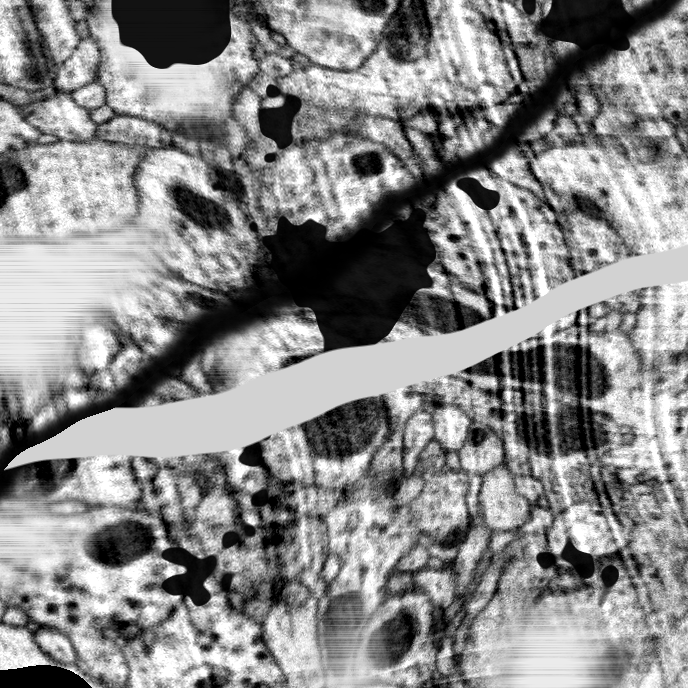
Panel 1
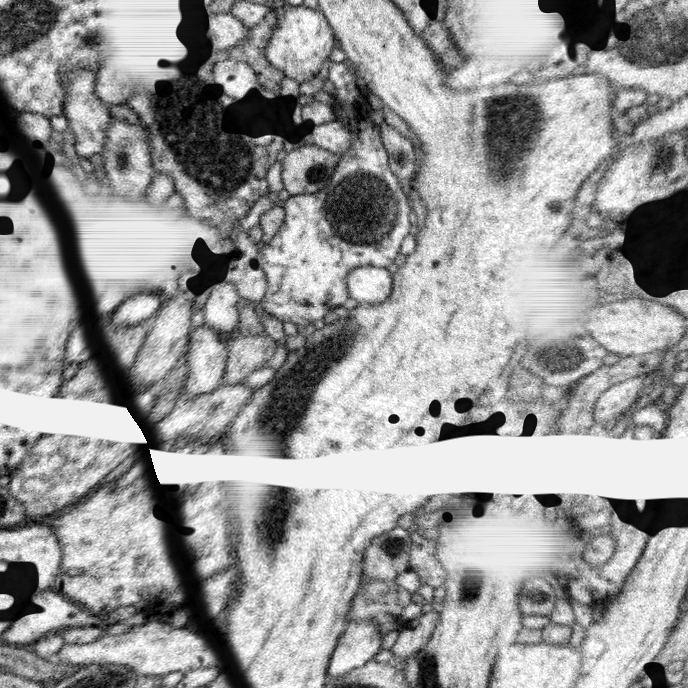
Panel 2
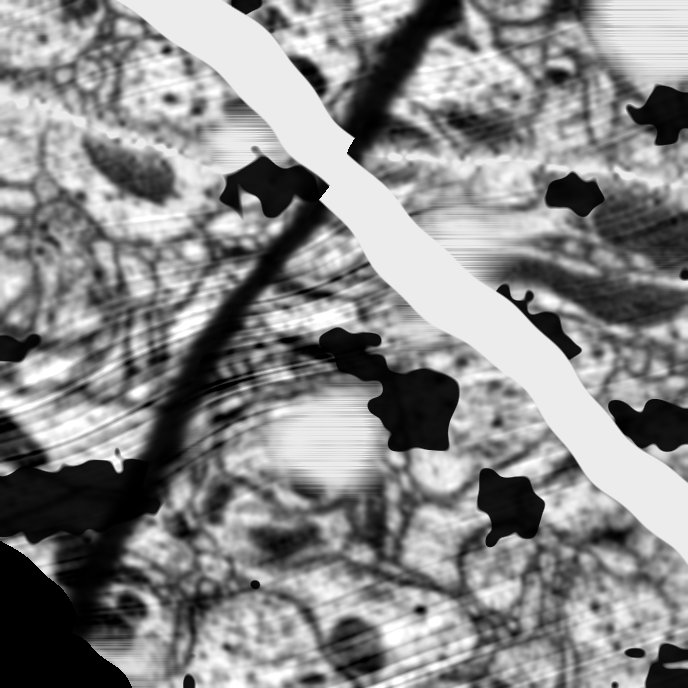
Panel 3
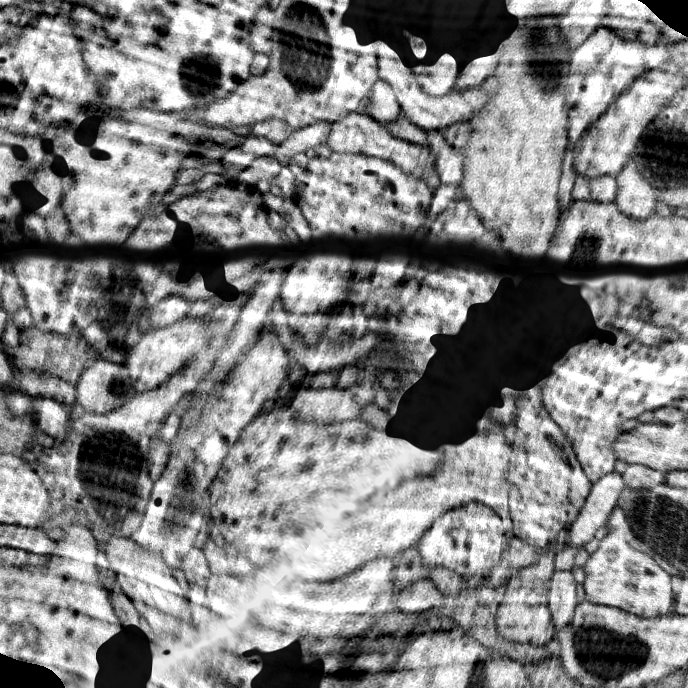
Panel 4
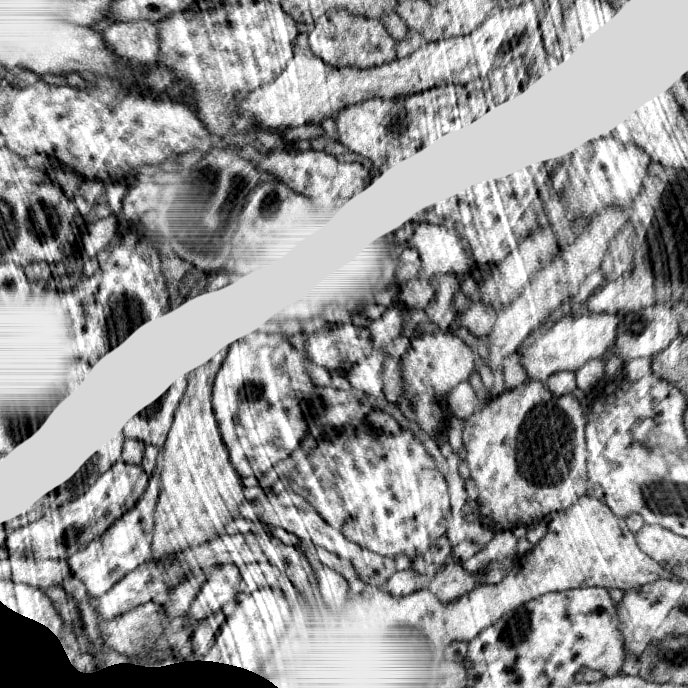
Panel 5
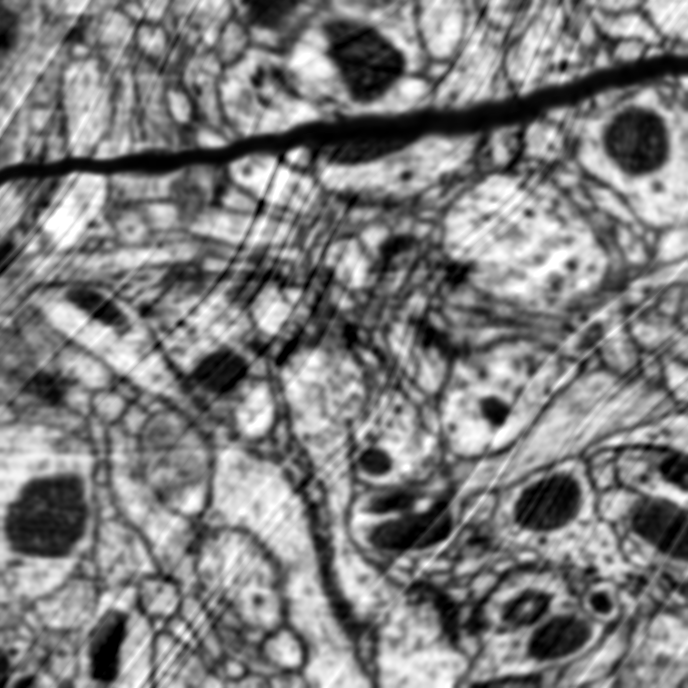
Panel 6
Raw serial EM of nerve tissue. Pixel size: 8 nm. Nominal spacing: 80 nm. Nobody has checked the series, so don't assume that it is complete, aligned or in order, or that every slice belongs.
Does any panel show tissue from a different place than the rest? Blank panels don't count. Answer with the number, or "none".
2

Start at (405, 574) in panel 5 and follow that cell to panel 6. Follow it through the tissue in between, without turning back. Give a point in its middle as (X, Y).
(606, 200)

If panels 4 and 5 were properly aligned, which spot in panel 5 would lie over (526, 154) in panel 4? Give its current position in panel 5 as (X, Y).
(187, 495)

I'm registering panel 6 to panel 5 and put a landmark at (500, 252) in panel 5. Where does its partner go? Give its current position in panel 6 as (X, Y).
(249, 277)

